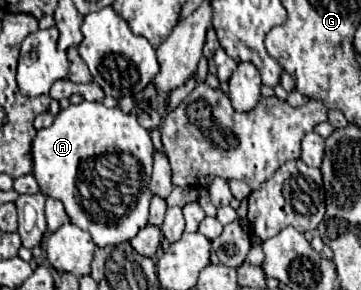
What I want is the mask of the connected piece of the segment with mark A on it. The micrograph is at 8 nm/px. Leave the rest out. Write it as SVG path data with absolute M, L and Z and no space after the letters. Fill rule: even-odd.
M84 100L84 102L76 104L76 106L68 106L66 110L60 110L60 114L54 118L50 128L38 130L38 134L36 134L34 142L32 142L32 166L34 166L32 174L38 180L42 194L60 200L64 204L64 208L66 208L66 214L68 214L70 222L76 224L78 228L86 230L92 236L92 240L96 242L96 246L112 246L112 244L120 244L120 242L132 240L148 222L148 206L150 206L150 198L152 198L152 194L148 190L150 172L152 172L152 156L154 156L154 146L152 146L150 134L148 134L146 128L142 128L138 124L136 116L124 114L118 106L106 108L102 102L86 102ZM108 152L114 152L114 154L128 152L140 162L144 176L142 176L140 196L138 196L136 202L112 202L112 196L110 196L110 200L102 202L102 190L86 190L86 192L80 190L80 168L82 168L82 162L88 160L88 158L96 158L96 156L108 154Z

